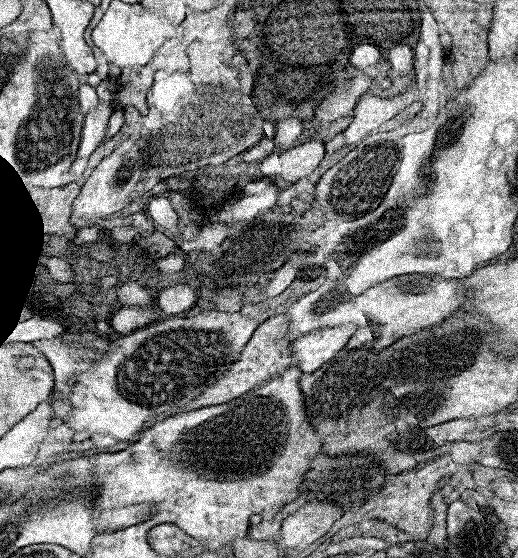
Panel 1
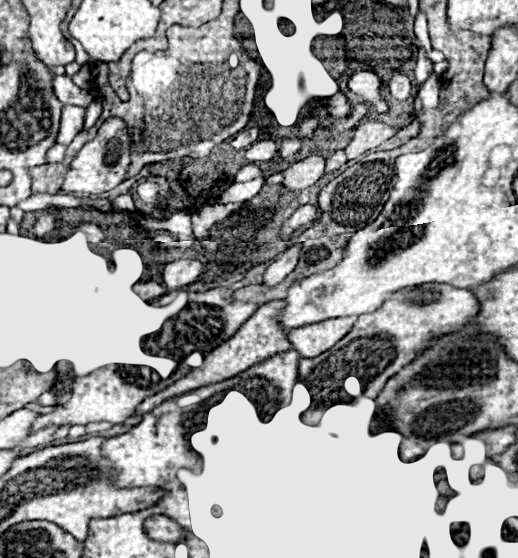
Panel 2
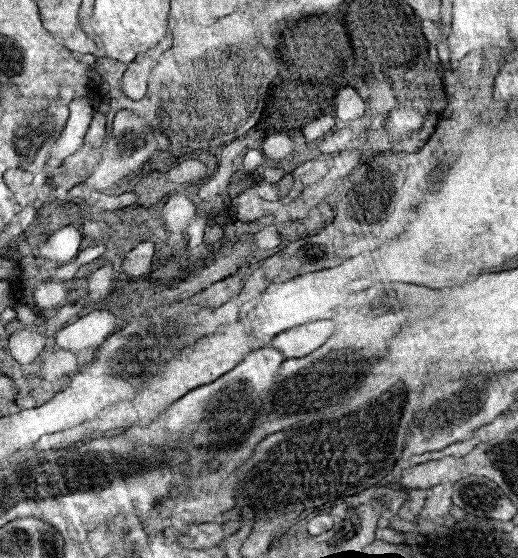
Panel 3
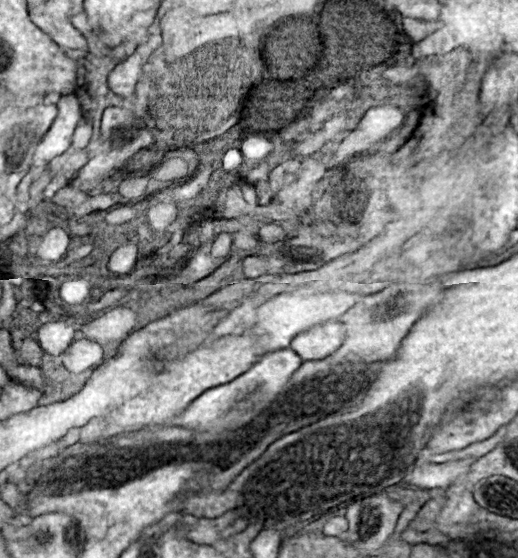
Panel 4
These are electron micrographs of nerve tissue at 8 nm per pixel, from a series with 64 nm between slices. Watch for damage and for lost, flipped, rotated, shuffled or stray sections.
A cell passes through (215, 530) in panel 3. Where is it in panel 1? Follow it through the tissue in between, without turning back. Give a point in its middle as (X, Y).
(251, 552)

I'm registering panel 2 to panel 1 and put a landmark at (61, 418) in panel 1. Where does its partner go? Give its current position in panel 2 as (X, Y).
(60, 405)

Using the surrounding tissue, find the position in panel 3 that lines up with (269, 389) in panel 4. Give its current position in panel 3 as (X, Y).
(252, 387)

